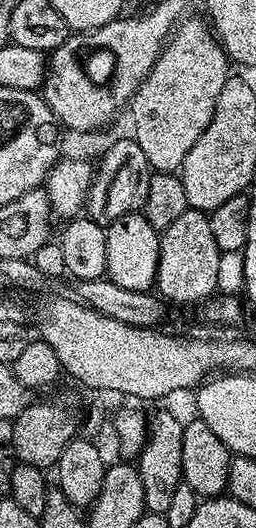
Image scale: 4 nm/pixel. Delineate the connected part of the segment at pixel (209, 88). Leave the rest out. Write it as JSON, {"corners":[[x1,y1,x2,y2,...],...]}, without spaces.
{"corners":[[180,21,171,31,171,37,163,45,159,59,129,103,129,115,135,125,134,140,141,152,145,152,145,160,149,160,155,172,175,172,182,167,185,156,189,156,189,148,193,148,193,144,201,140,201,132,209,128,209,120,213,120,213,112,217,108,217,96,221,96,221,88,225,88,229,77,229,59,223,45,215,37,215,31,206,21,187,21]]}

